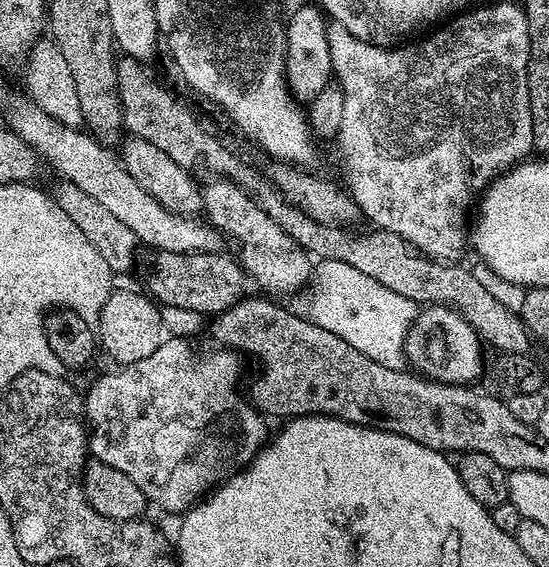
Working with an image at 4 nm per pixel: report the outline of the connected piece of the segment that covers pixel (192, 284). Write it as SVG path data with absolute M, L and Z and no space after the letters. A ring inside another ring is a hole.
M161 250L153 253L152 271L148 274L147 293L160 306L177 306L178 308L188 308L190 312L198 312L205 316L215 316L234 308L246 296L244 290L250 286L249 279L244 273L243 267L235 257L232 258L225 252L214 254L179 254L178 252L166 252Z

